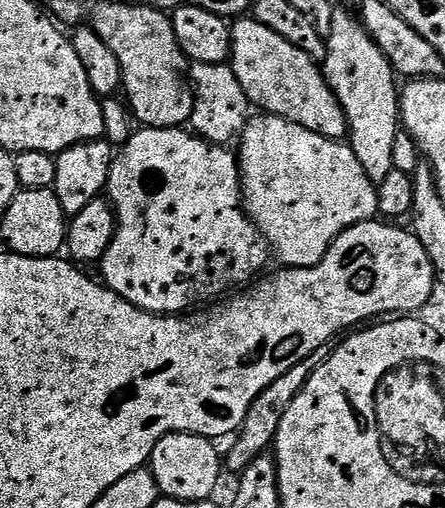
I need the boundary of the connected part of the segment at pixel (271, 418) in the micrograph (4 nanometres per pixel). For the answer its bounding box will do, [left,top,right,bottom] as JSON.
[224,345,332,475]

